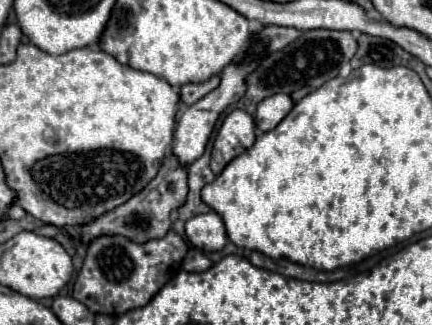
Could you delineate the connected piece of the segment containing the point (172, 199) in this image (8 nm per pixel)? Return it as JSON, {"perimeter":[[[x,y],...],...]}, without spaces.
{"perimeter":[[[167,154],[163,158],[163,164],[157,176],[139,194],[129,198],[125,204],[95,218],[93,222],[87,222],[85,226],[81,226],[79,238],[85,246],[89,246],[89,242],[93,242],[93,238],[99,238],[99,236],[123,236],[133,242],[149,242],[149,240],[163,238],[171,228],[171,212],[179,210],[185,204],[187,192],[189,192],[187,168],[177,160],[175,154]]]}

